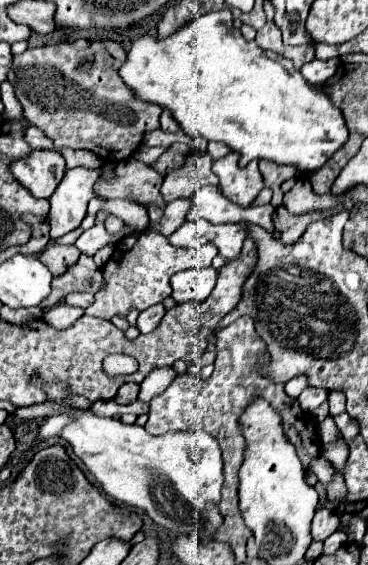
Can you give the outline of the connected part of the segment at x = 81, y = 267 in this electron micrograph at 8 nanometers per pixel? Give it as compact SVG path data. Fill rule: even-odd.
M84 254L72 268L52 280L52 294L44 300L44 304L40 304L40 308L56 306L62 298L66 298L66 294L72 292L96 292L102 286L102 280L102 272L94 264L94 258Z

